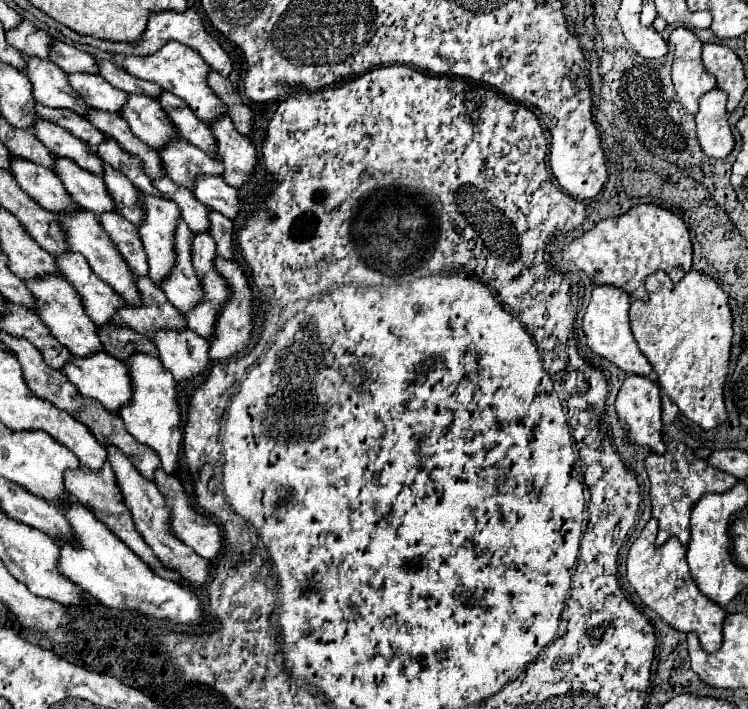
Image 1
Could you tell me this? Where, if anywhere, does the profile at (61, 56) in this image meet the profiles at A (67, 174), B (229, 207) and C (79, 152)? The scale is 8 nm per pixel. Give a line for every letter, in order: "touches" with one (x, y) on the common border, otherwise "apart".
A: apart
B: apart
C: apart

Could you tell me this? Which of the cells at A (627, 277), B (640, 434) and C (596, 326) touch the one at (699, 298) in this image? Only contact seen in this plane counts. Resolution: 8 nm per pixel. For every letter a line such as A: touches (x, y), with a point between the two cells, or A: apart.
A: touches (667, 276)
B: touches (660, 387)
C: touches (635, 339)

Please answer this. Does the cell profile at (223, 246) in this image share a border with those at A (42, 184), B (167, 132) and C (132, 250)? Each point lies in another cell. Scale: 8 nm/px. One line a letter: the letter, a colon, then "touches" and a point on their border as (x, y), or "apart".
A: apart
B: apart
C: apart

